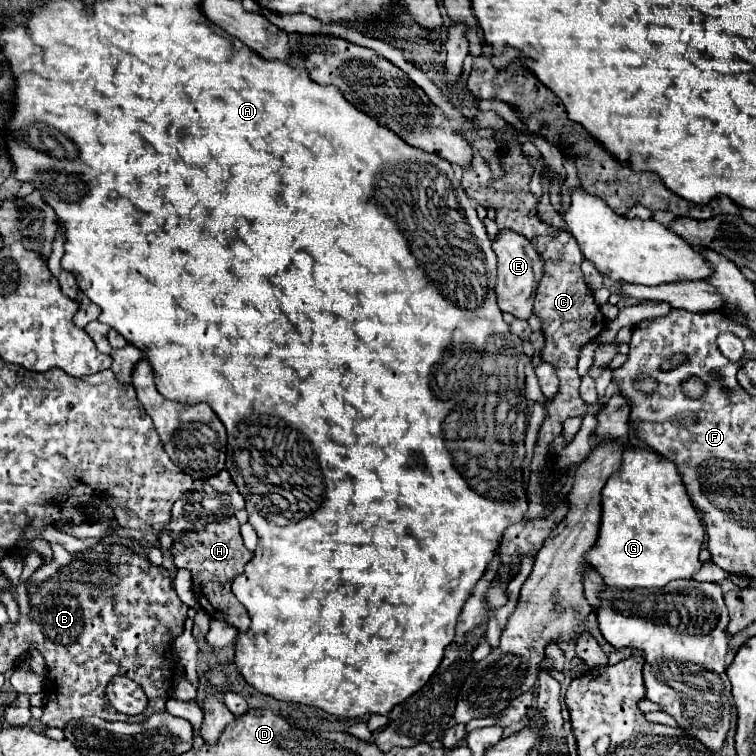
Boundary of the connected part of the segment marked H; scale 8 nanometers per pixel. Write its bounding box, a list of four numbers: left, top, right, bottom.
[170,516,252,632]

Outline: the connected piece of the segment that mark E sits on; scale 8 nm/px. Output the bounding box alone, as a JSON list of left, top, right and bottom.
[492,228,542,320]

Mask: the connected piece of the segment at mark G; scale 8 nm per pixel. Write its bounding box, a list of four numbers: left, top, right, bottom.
[586,448,706,588]

